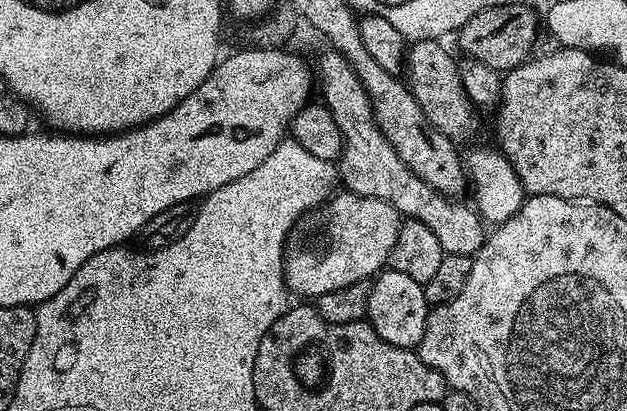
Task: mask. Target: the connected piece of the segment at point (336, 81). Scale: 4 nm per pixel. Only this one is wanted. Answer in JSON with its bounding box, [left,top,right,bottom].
[315,48,487,254]

